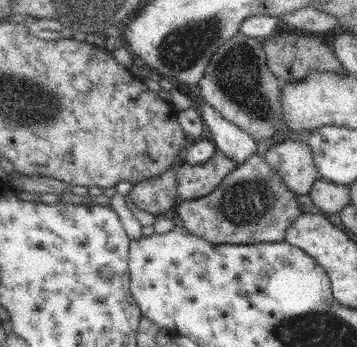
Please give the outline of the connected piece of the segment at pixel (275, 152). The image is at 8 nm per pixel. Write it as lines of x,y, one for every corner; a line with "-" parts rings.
291,138
277,139
276,144
266,152
265,162
277,172
284,185
296,195
309,195
316,180
320,179
316,169
313,154
306,139
293,140

